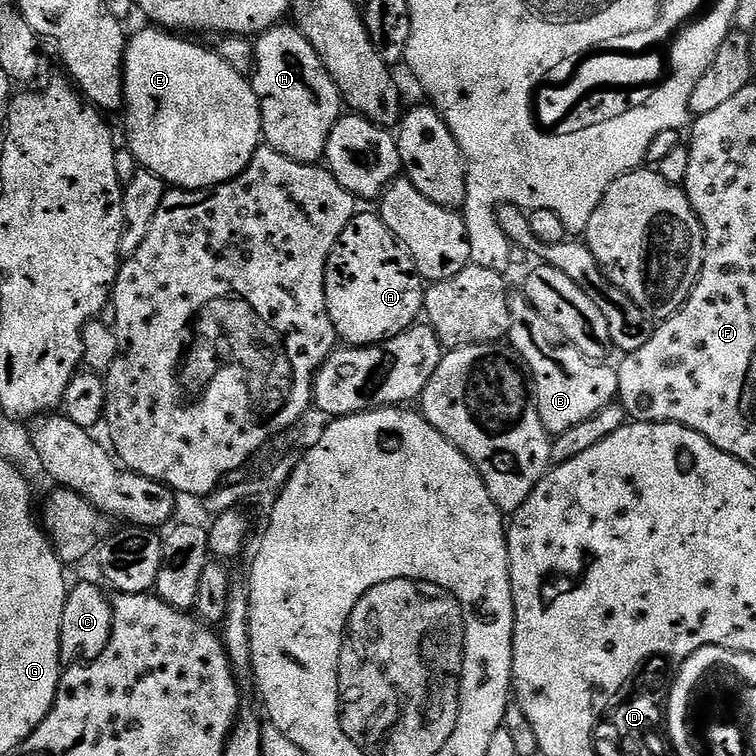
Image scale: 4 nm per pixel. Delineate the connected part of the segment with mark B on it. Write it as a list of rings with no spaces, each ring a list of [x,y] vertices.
[[[513,295],[508,305],[510,326],[507,339],[530,373],[538,418],[542,418],[542,426],[548,431],[549,437],[554,438],[570,430],[570,426],[578,426],[578,422],[586,422],[586,418],[594,418],[598,410],[619,397],[618,374],[611,363],[586,358],[582,350],[558,338],[548,320],[534,310],[527,296]]]

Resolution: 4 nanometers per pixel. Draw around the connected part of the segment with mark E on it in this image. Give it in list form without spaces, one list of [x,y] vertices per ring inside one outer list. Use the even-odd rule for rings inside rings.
[[[147,26],[136,37],[127,41],[124,49],[124,106],[122,117],[128,123],[128,140],[126,147],[132,151],[137,165],[142,168],[149,168],[154,174],[158,174],[165,182],[165,185],[177,188],[212,188],[215,184],[225,184],[227,180],[232,180],[254,158],[254,154],[262,146],[262,114],[260,113],[260,103],[256,97],[255,90],[251,83],[242,74],[230,70],[226,62],[211,47],[203,48],[200,44],[191,44],[191,39],[180,34],[173,34],[168,30],[161,30],[156,26]]]

